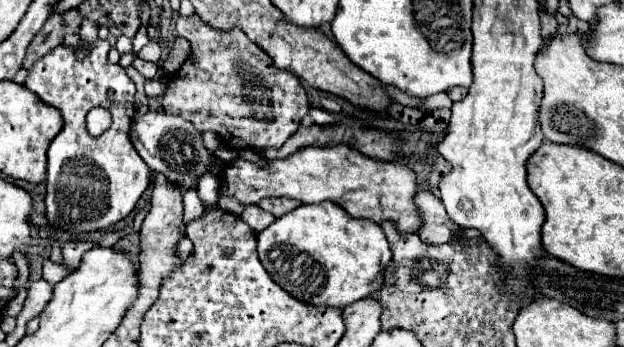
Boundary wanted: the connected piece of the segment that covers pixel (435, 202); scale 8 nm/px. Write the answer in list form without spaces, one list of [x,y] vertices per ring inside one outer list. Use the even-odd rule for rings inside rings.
[[[417,191],[415,205],[425,219],[425,225],[419,229],[419,237],[425,243],[433,243],[433,245],[449,243],[449,231],[451,231],[451,239],[459,231],[459,225],[451,221],[447,211],[443,209],[443,203],[431,191]]]

